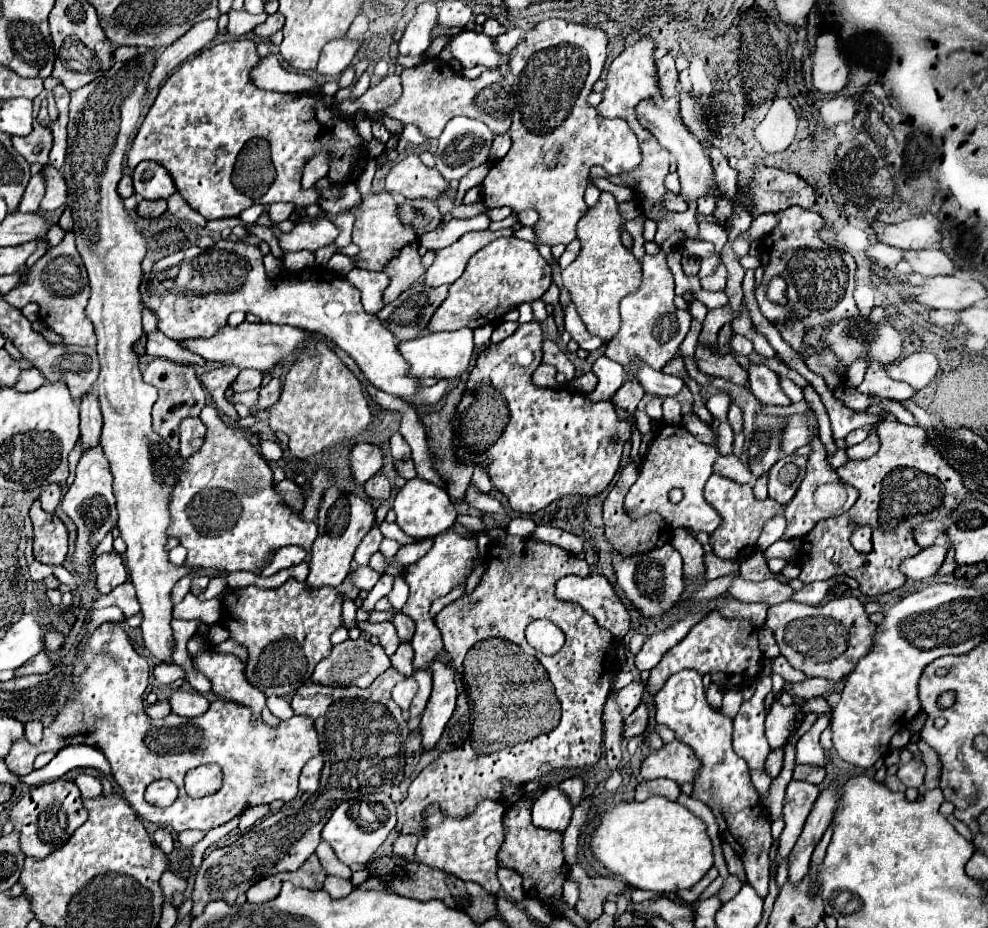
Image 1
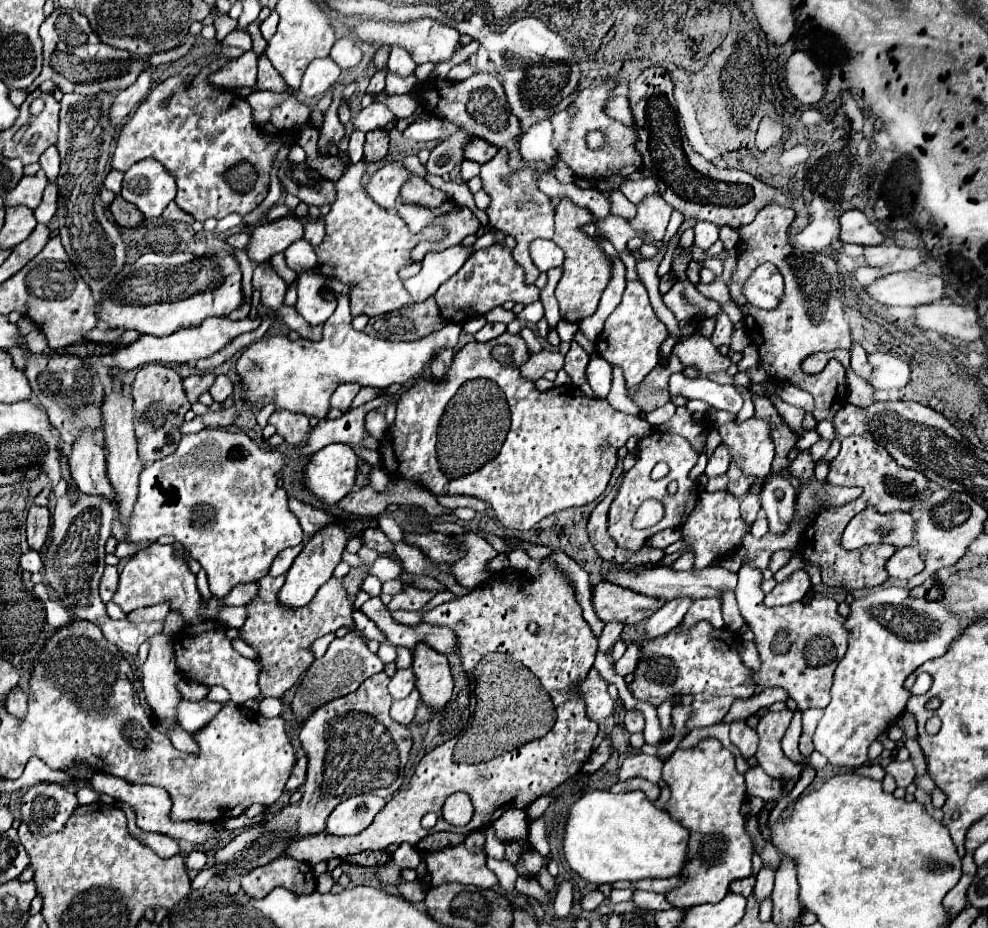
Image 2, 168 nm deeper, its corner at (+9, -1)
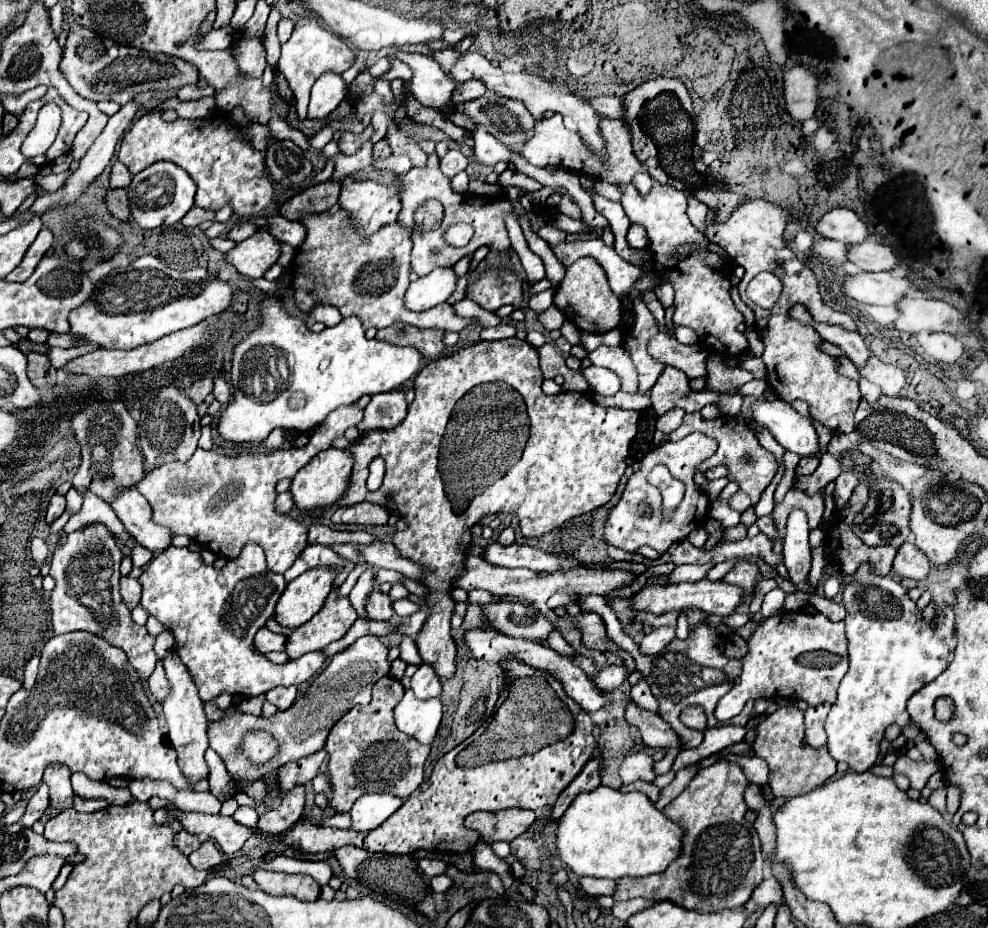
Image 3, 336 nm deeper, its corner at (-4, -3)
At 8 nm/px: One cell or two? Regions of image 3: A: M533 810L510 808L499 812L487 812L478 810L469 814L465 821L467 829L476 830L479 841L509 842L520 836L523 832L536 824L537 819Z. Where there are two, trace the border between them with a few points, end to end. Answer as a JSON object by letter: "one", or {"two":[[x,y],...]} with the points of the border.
{"A":"one"}

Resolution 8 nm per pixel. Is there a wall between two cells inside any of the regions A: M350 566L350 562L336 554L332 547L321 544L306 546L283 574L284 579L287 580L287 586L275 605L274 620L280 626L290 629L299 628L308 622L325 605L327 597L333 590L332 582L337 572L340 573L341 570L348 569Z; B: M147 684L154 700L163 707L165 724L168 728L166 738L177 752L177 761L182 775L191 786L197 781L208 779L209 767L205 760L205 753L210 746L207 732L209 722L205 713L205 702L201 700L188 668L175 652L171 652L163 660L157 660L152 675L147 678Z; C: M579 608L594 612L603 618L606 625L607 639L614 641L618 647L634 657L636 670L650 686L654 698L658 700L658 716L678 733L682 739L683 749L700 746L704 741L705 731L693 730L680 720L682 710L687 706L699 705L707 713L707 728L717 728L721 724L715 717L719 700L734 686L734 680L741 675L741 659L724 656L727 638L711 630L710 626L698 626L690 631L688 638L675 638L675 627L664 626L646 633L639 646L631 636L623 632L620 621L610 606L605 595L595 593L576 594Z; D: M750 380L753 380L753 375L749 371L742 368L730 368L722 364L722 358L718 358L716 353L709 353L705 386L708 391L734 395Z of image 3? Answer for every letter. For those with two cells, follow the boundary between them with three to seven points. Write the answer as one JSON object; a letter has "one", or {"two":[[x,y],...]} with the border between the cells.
{"A":{"two":[[337,571],[328,566],[316,566],[304,571],[287,583]]},"B":{"two":[[163,660],[162,667],[165,671],[170,691],[161,704]]},"C":{"two":[[674,637],[654,654],[644,654],[638,648],[639,646]]},"D":"one"}

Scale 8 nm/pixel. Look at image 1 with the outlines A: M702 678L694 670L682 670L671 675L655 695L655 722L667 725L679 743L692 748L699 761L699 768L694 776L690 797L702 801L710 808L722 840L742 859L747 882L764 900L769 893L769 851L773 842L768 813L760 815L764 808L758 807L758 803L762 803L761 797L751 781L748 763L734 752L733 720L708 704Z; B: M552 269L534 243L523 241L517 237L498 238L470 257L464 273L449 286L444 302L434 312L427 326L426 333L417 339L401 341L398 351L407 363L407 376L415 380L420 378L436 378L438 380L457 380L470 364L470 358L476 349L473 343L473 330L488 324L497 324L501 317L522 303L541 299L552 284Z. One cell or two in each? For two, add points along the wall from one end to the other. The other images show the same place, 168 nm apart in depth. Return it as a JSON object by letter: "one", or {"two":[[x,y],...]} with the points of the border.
{"A":"one","B":{"two":[[473,329],[464,326],[455,330],[426,333]]}}

